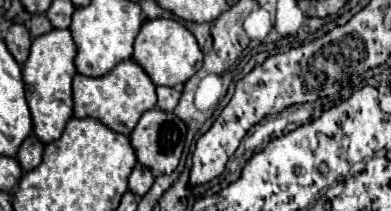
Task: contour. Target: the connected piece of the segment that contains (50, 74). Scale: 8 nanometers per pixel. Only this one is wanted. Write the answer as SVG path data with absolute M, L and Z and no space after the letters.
M50 30L44 36L32 40L30 56L22 64L22 80L26 90L26 102L32 114L34 134L50 144L62 136L62 128L72 118L72 78L76 76L74 68L76 46L70 36L70 30Z

